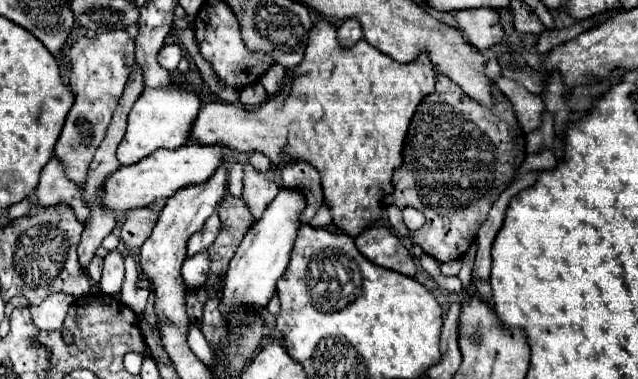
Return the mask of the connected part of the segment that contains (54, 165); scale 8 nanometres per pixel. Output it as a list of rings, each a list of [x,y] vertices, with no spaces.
[[[55,156],[47,162],[47,166],[41,172],[41,180],[37,186],[37,200],[43,206],[53,204],[69,204],[75,210],[75,216],[81,224],[85,224],[91,216],[91,208],[87,206],[83,198],[83,186],[67,180],[65,166]]]

